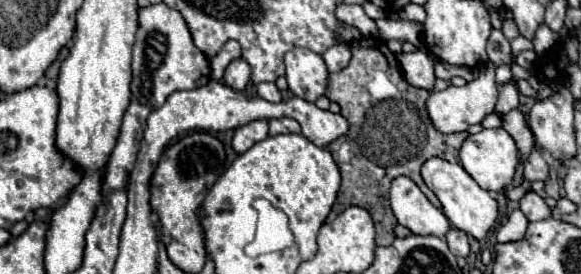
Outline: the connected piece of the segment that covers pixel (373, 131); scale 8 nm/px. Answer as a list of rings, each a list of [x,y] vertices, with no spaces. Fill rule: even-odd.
[[[362,37],[358,41],[352,41],[352,59],[350,65],[338,73],[330,73],[328,77],[328,89],[326,95],[330,101],[336,101],[342,107],[342,117],[348,121],[350,129],[346,135],[336,139],[328,145],[328,151],[336,155],[342,141],[348,141],[352,145],[352,163],[340,165],[342,167],[342,187],[338,191],[338,203],[340,205],[358,205],[366,209],[376,227],[376,245],[392,245],[394,241],[394,213],[390,209],[388,191],[394,177],[406,175],[410,177],[422,193],[430,199],[432,205],[440,207],[440,201],[436,195],[426,187],[426,183],[420,177],[420,167],[430,157],[442,157],[446,161],[458,161],[458,151],[468,137],[468,133],[452,133],[444,135],[430,125],[430,119],[426,117],[426,97],[430,95],[426,89],[418,89],[410,85],[400,71],[400,65],[396,57],[388,51],[386,43],[376,37]],[[370,71],[384,71],[396,83],[400,97],[388,99],[382,103],[370,103],[370,95],[364,89],[364,83],[368,81]]]

